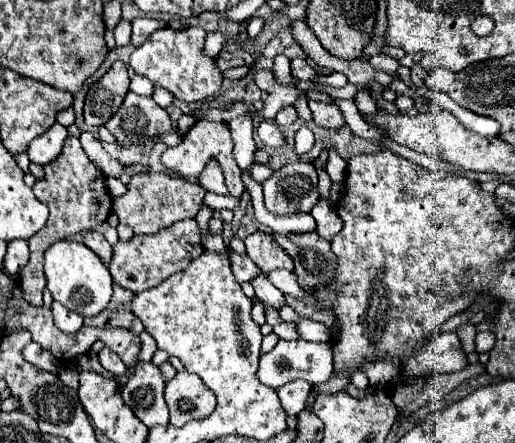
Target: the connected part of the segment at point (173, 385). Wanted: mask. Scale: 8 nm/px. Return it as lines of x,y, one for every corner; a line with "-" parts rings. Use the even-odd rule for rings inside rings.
187,370
179,372
173,380
167,382
165,400
171,412
169,422
173,426
185,426
191,420
203,420
217,406
213,390
207,388
197,374

